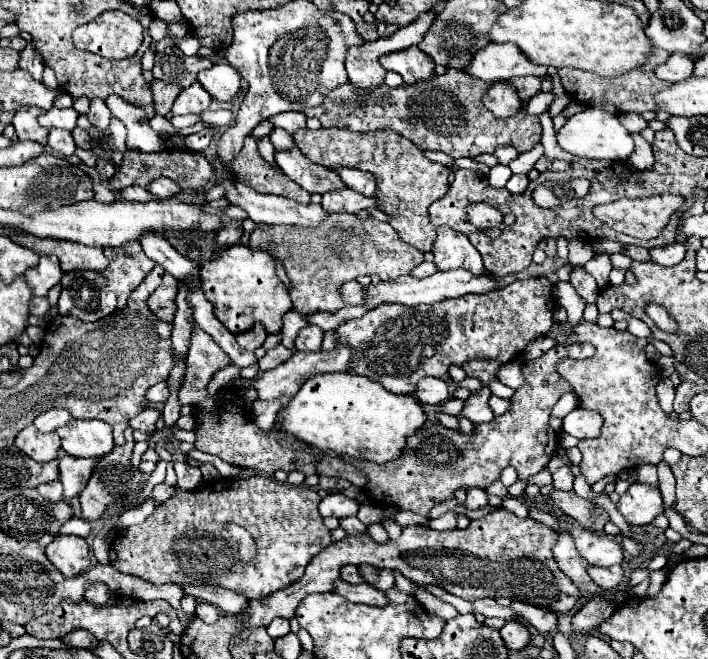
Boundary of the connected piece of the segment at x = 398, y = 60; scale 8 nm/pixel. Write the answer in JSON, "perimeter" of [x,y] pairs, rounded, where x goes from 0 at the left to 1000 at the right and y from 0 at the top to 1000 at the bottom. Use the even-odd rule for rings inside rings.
{"perimeter":[[[579,70],[568,79],[556,79],[537,88],[540,100],[545,106],[562,109],[573,127],[588,127],[593,121],[610,121],[613,109],[613,91],[599,82],[590,70]]]}

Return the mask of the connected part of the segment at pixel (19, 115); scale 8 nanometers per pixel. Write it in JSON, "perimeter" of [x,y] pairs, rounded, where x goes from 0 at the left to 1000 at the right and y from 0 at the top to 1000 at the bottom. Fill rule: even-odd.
{"perimeter":[[[31,161],[23,170],[20,185],[17,185],[23,194],[23,203],[17,212],[45,212],[45,215],[65,222],[65,209],[68,209],[71,197],[54,188],[56,170],[62,170],[62,167],[51,164],[51,161]]]}

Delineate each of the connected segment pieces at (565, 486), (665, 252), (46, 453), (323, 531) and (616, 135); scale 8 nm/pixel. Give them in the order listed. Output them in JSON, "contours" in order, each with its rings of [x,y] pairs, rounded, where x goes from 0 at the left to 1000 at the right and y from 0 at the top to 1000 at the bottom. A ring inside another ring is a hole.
{"contours":[[[[802,707],[788,710],[788,713],[780,719],[780,725],[782,725],[782,741],[794,745],[808,744],[808,728],[811,728],[811,722],[808,722],[808,716],[805,716]]],[[[944,370],[944,373],[918,376],[915,382],[921,388],[921,398],[927,398],[932,404],[955,404],[958,398],[963,398],[963,392],[969,385],[969,373],[966,370]]],[[[40,646],[23,662],[23,677],[51,701],[71,701],[82,695],[85,662],[79,656],[59,659],[48,646]]],[[[359,722],[359,725],[308,725],[302,731],[288,734],[282,744],[260,747],[251,741],[246,756],[234,765],[223,768],[212,786],[198,798],[184,798],[167,807],[167,816],[155,825],[155,856],[175,871],[195,874],[212,886],[305,886],[314,892],[325,892],[347,907],[370,907],[393,892],[404,892],[415,886],[421,874],[429,871],[429,862],[438,856],[452,835],[469,825],[466,804],[455,795],[455,783],[449,777],[452,753],[444,741],[435,737],[412,737],[395,734],[384,722]],[[316,795],[339,795],[347,801],[362,822],[362,844],[356,853],[345,856],[333,829],[328,825],[322,804]]],[[[828,164],[791,194],[785,212],[797,231],[819,240],[842,240],[842,243],[884,243],[895,231],[895,215],[887,197],[873,185],[873,179],[850,164]]]]}

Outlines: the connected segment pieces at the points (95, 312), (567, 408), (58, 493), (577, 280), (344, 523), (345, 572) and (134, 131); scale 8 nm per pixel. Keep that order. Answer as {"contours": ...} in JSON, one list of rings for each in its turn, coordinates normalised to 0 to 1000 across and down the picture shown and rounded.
{"contours":[[[[186,364],[186,370],[175,370],[175,376],[147,376],[147,388],[153,392],[150,413],[133,413],[133,410],[90,413],[85,425],[88,440],[82,452],[82,473],[88,480],[105,480],[116,489],[136,489],[175,467],[184,443],[218,407],[218,398],[209,388],[203,388],[195,364]]],[[[802,595],[802,598],[797,598],[791,607],[788,607],[788,613],[780,619],[780,631],[782,634],[797,634],[799,628],[805,628],[811,619],[814,619],[814,598],[811,595]]],[[[76,728],[73,734],[59,734],[59,737],[54,737],[54,747],[56,747],[65,759],[73,759],[73,762],[88,759],[88,734],[85,734],[85,728]]],[[[811,404],[805,410],[805,428],[814,437],[814,443],[828,455],[828,458],[842,458],[845,449],[845,431],[836,416],[831,416],[825,407]]],[[[494,783],[494,786],[483,786],[480,789],[480,801],[489,804],[492,810],[508,810],[517,804],[517,798],[503,786],[503,783]]],[[[489,856],[486,862],[480,862],[480,877],[483,877],[486,883],[494,883],[494,886],[511,886],[511,883],[514,883],[514,880],[508,877],[508,871],[506,871],[506,862],[497,859],[497,856]]],[[[155,143],[147,155],[155,164],[158,176],[164,176],[167,182],[172,182],[178,188],[178,194],[181,194],[178,222],[184,228],[220,231],[220,228],[232,228],[234,225],[232,209],[226,209],[226,203],[212,194],[209,179],[206,179],[201,164],[186,161],[175,149],[169,149],[167,143]]]]}

